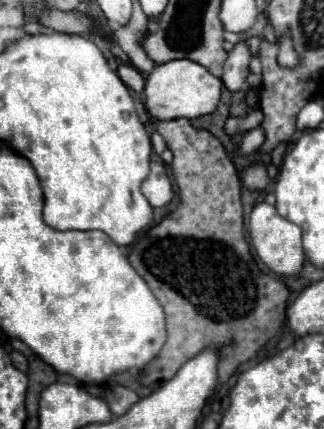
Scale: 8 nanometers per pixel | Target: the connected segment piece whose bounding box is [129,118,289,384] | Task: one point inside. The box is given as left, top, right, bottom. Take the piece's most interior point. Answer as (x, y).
(215, 295)

